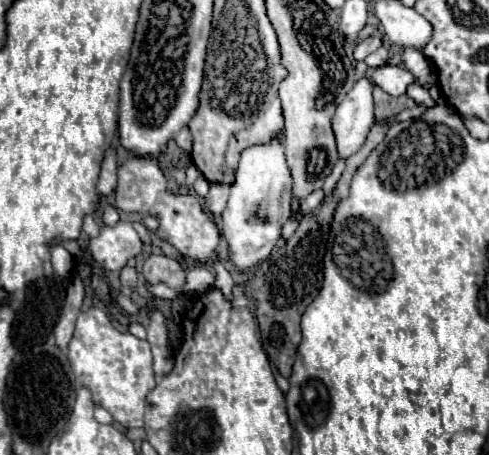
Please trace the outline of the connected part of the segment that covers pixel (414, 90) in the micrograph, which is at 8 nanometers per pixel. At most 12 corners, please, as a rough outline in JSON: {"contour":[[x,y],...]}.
{"contour":[[417,84],[407,88],[409,95],[418,104],[427,108],[436,103],[429,92]]}

